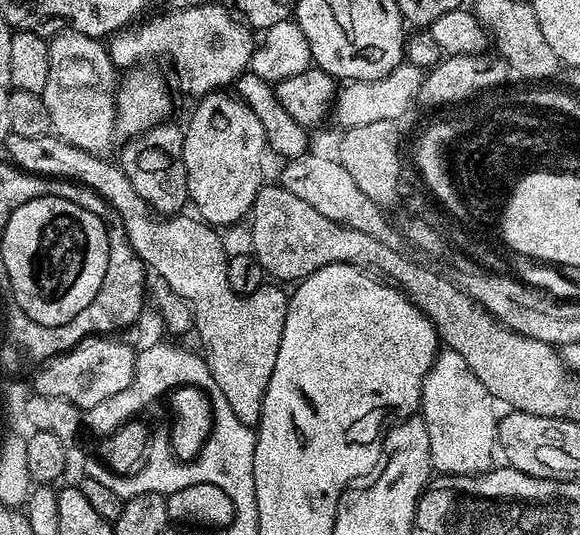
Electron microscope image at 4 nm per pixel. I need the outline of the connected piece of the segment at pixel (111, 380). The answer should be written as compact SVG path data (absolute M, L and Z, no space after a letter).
M91 335L78 346L37 366L36 376L30 379L30 387L42 397L66 397L66 401L81 409L102 405L106 397L114 397L114 393L122 393L122 389L132 384L136 357L137 352L132 351L131 345L123 343L120 337Z

